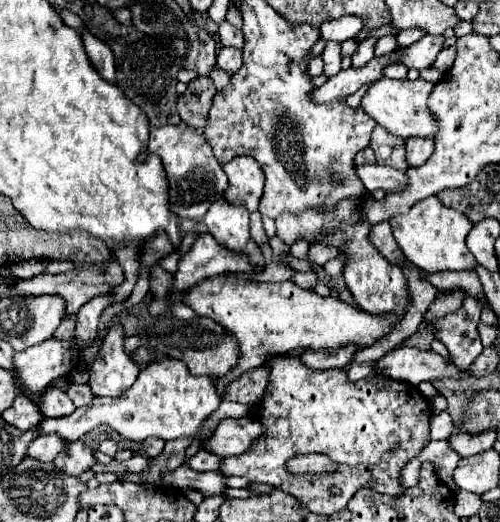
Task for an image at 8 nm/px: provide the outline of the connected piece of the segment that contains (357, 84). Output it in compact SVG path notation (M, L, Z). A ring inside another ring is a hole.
M396 51L390 53L390 55L384 55L384 57L374 57L368 65L360 67L360 69L346 69L346 71L340 71L338 75L330 77L322 87L318 87L314 93L312 93L312 99L316 103L326 103L326 101L332 101L332 99L342 99L342 97L348 97L352 95L354 91L358 91L364 83L368 81L374 81L382 75L384 67L388 63L396 63L398 61L398 55Z

